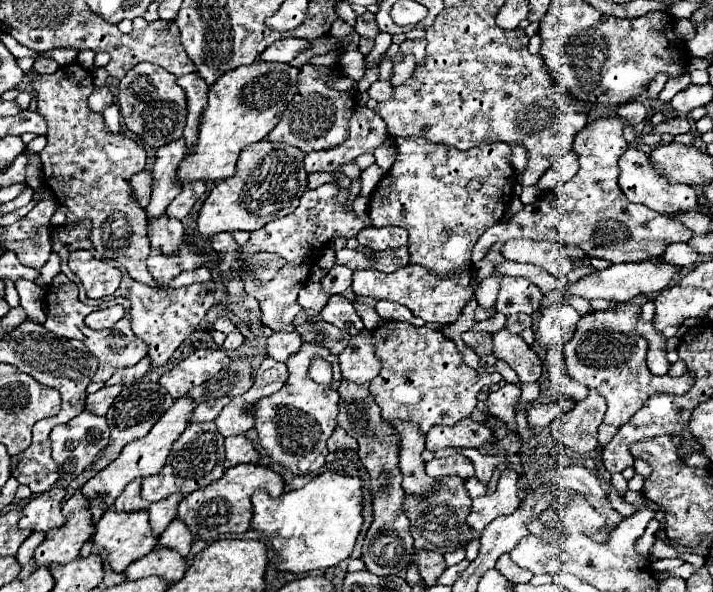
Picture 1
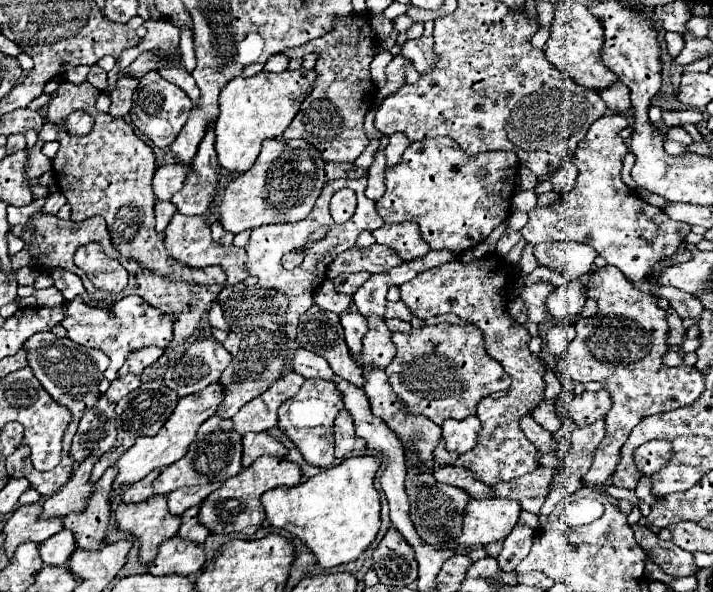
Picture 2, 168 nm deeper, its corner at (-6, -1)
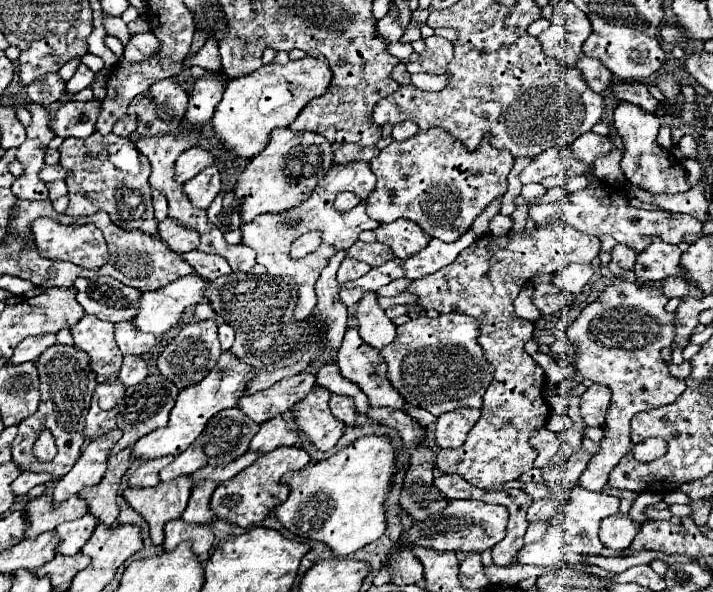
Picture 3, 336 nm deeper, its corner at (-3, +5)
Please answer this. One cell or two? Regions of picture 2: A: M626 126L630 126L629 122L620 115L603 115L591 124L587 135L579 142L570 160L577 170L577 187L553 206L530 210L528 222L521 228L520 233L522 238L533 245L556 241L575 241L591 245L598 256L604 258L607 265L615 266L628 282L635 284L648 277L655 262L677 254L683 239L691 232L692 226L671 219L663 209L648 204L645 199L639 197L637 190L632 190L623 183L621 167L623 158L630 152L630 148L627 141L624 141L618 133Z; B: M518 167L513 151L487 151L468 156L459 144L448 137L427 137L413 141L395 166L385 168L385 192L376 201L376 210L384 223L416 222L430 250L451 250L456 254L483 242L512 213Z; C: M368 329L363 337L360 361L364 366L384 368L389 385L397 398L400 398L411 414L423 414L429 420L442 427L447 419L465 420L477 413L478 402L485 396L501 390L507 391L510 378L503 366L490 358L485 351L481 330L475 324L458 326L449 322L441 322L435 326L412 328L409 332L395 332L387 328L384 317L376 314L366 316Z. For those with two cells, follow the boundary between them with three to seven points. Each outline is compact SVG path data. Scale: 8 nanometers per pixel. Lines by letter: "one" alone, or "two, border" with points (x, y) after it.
A: one
B: one
C: two, border (392, 334), (391, 341), (394, 344), (395, 353), (384, 368)

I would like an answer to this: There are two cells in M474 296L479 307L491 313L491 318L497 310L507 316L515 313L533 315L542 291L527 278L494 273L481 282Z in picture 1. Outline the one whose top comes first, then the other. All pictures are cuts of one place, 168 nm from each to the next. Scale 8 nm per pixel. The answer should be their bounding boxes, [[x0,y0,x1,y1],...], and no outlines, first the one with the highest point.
[[474,274,498,318],[496,274,542,316]]

